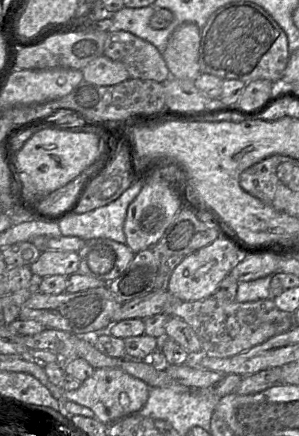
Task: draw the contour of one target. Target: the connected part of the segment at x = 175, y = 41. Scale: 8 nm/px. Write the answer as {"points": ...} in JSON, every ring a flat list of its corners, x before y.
{"points":[[194,23,179,25,170,35,162,54,171,77,195,80,200,74,200,29]]}

